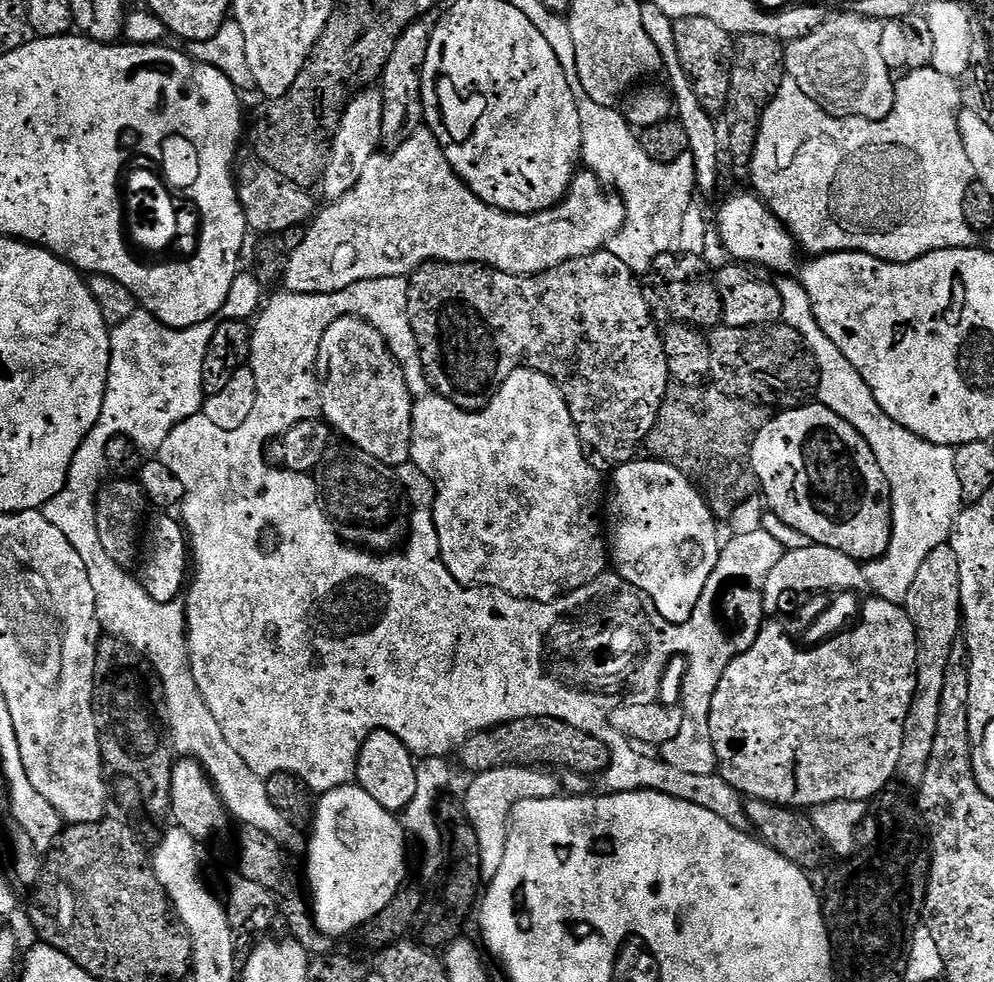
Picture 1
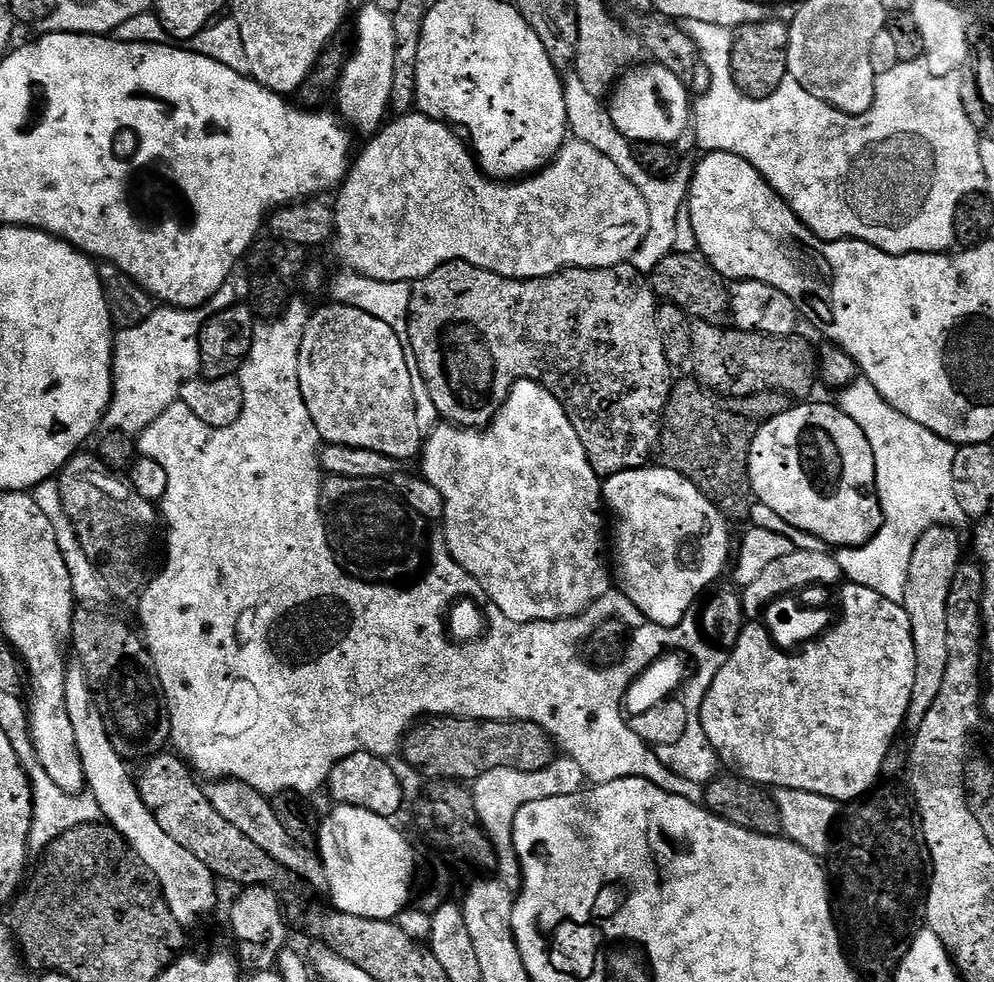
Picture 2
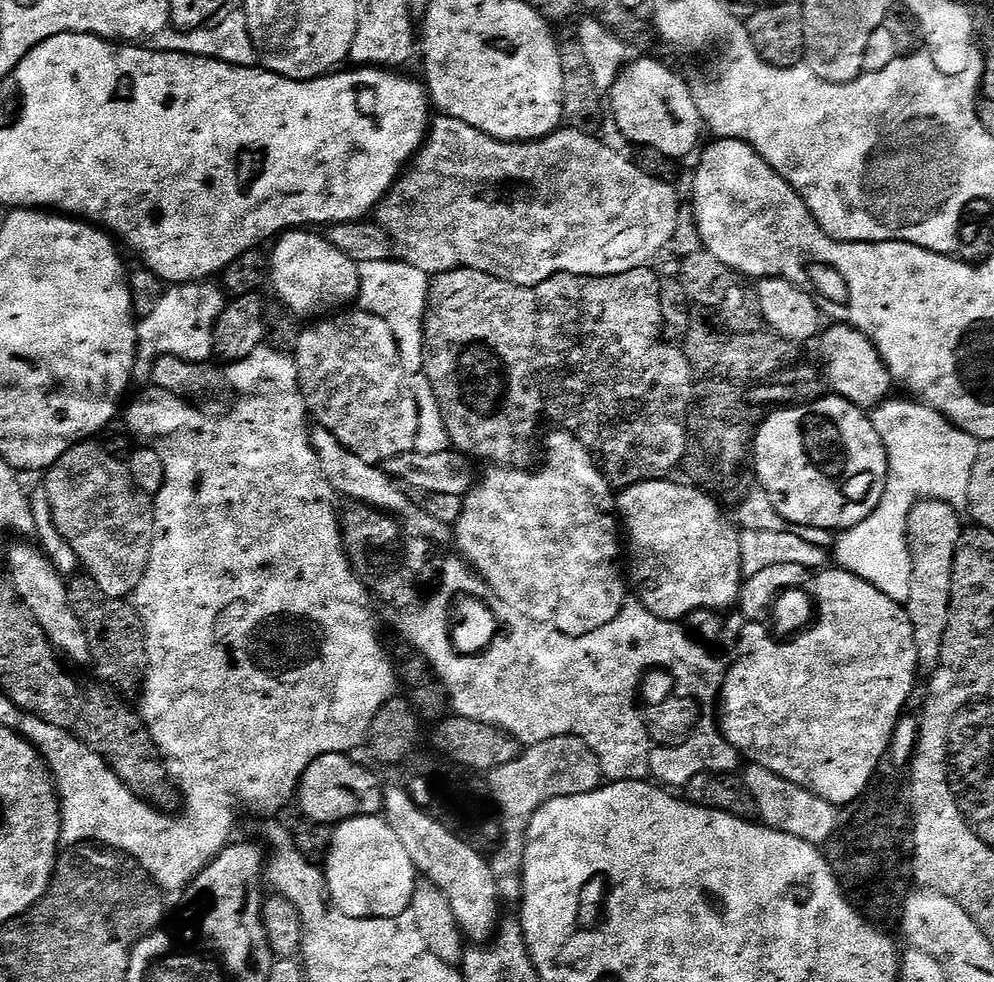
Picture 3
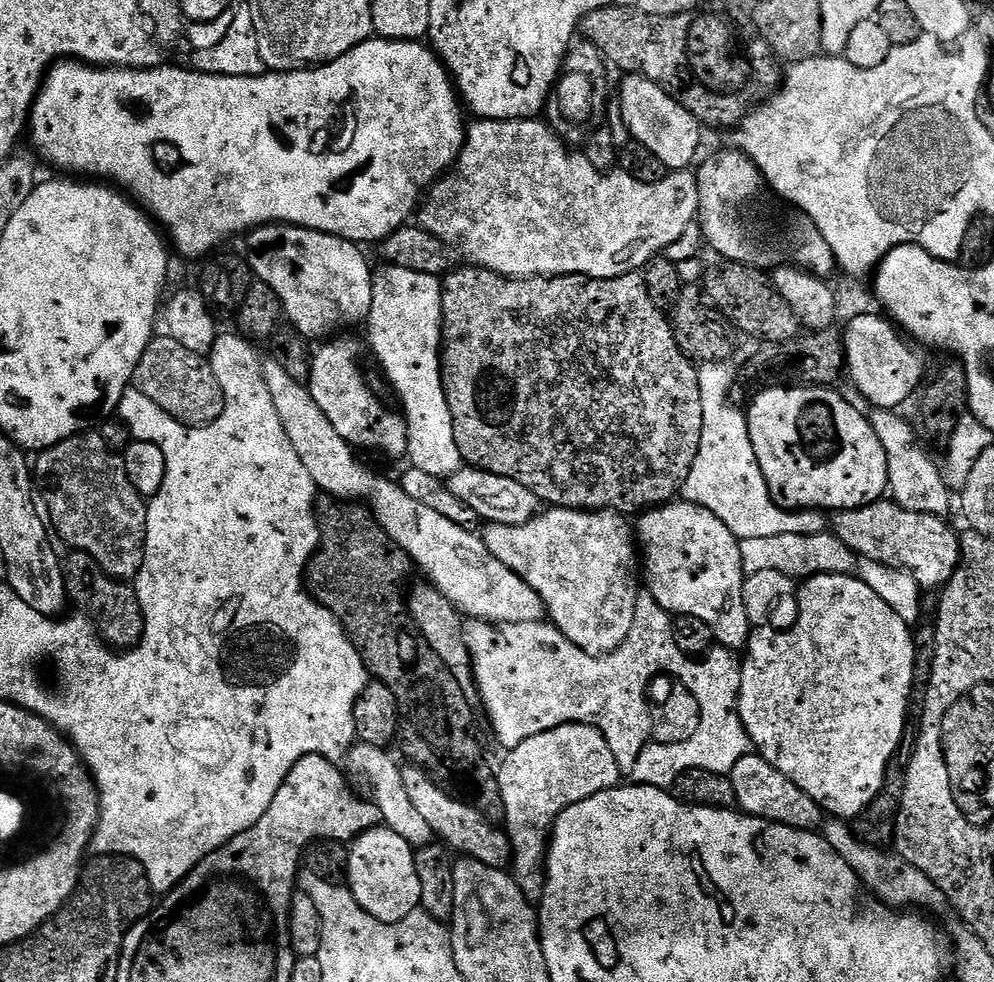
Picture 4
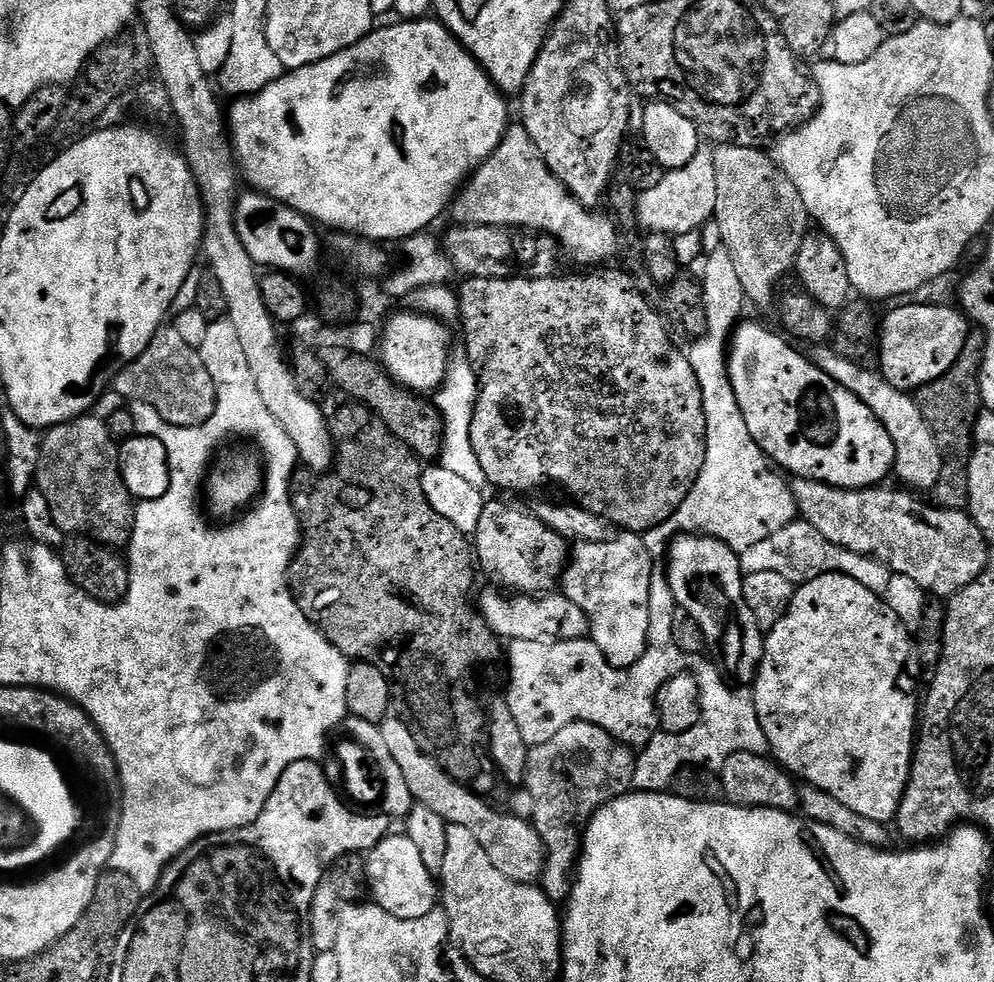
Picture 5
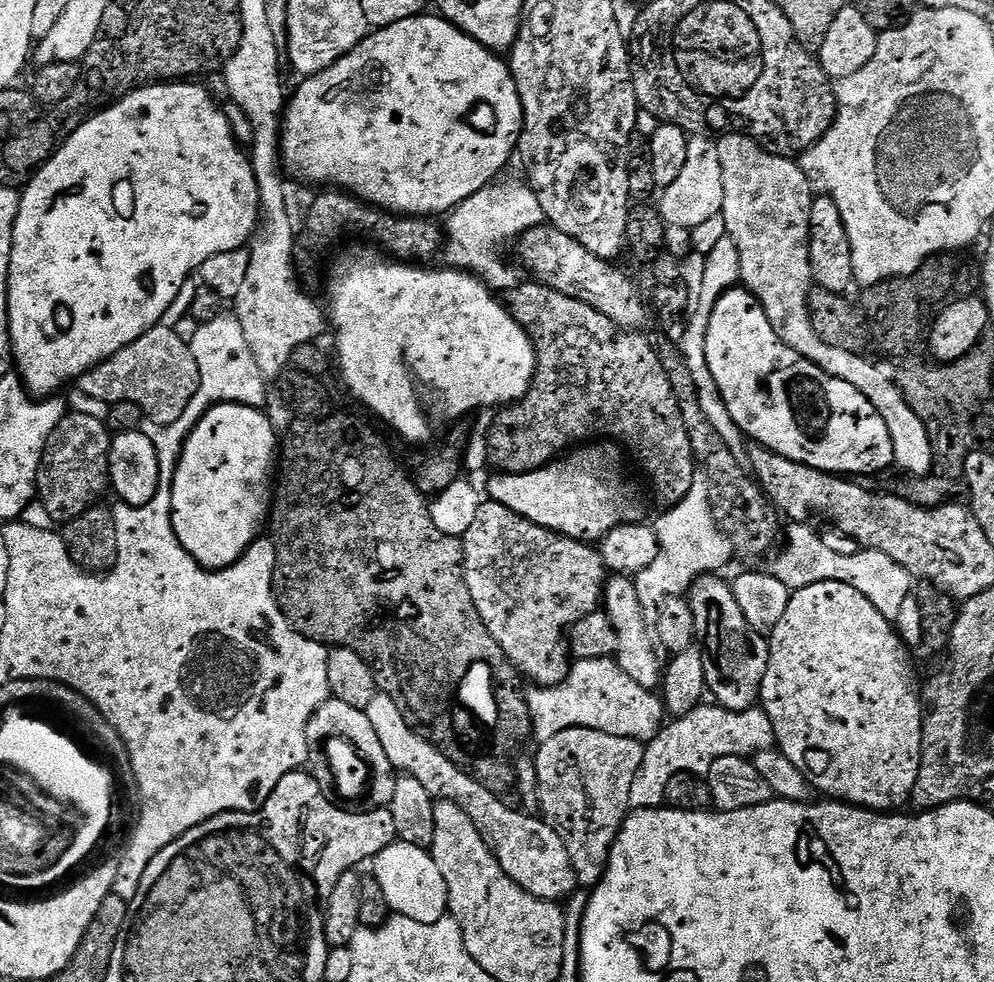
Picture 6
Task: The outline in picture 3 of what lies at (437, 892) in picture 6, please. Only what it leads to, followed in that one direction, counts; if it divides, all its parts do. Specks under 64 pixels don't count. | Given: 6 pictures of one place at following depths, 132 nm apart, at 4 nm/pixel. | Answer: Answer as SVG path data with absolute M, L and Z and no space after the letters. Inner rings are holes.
M359 816L335 825L326 861L332 906L350 918L394 918L409 911L418 873L398 834L380 816Z

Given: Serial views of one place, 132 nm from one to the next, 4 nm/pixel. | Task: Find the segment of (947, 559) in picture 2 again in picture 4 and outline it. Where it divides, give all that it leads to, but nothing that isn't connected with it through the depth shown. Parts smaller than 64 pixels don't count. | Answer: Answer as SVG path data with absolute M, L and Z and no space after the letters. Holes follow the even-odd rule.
M872 408L870 412L874 434L878 434L882 450L886 450L891 499L906 510L914 510L918 514L947 517L952 504L954 508L954 496L948 487L945 473L942 468L940 473L939 466L928 457L927 450L920 445L915 430L899 416L900 414L899 411L886 408Z

